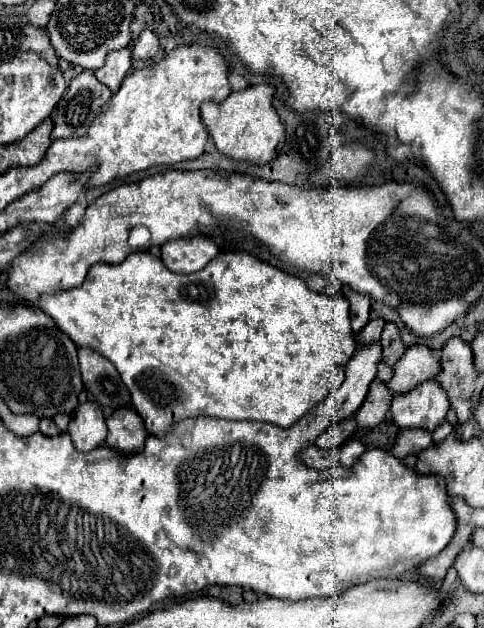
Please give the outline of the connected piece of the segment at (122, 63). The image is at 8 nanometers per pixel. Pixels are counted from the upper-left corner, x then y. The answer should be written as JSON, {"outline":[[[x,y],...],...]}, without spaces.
{"outline":[[[123,48],[117,52],[109,52],[105,64],[99,70],[95,70],[95,76],[111,92],[117,92],[129,70],[131,70],[131,50]]]}

